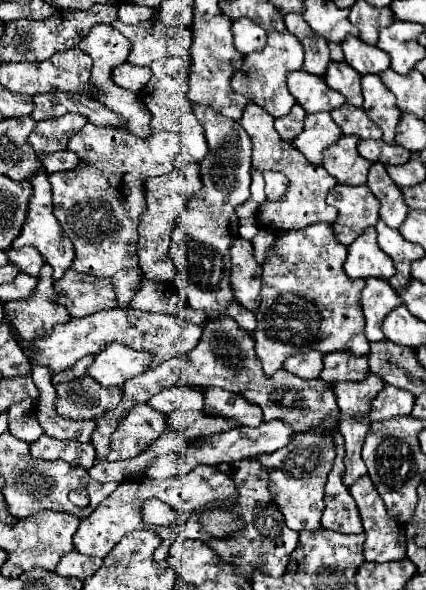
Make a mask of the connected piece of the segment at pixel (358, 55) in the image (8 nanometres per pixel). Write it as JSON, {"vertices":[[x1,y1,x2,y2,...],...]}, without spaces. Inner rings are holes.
{"vertices":[[356,36,346,38,342,50,344,50,344,60,358,74,380,74,390,66,390,56,384,50,380,50,378,46,370,46]]}

